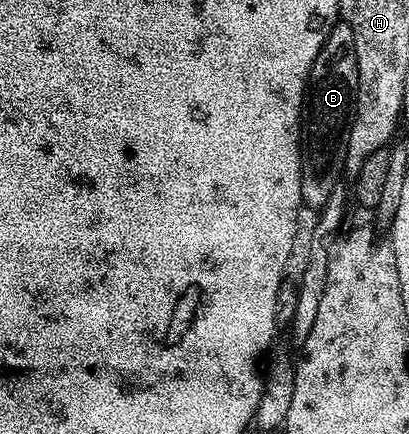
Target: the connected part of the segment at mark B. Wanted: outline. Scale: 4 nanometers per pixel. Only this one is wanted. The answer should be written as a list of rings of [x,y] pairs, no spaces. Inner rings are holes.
[[[339,22],[328,34],[320,54],[316,54],[302,105],[300,194],[307,209],[321,210],[346,172],[348,134],[352,134],[352,122],[356,118],[357,97],[356,38],[352,34],[352,26]]]

